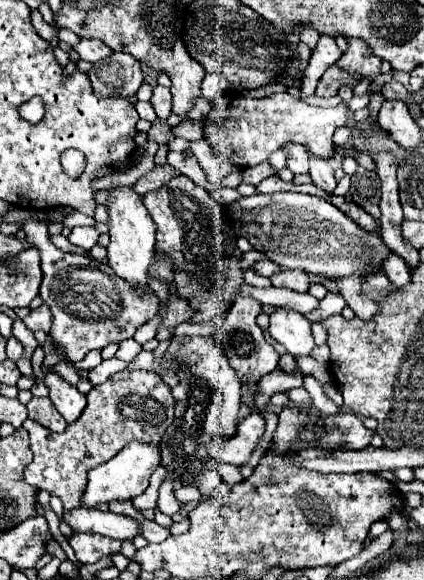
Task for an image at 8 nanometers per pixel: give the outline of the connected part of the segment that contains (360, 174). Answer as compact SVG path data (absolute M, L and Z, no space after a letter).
M359 167L357 173L351 177L351 189L349 195L351 199L361 205L369 215L379 219L379 187L381 181L377 179L377 173L369 173L367 169Z

